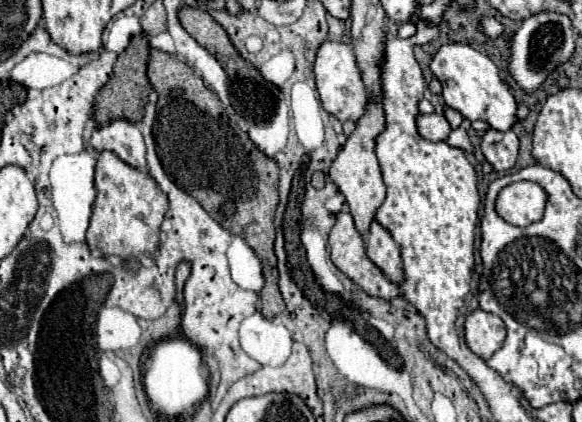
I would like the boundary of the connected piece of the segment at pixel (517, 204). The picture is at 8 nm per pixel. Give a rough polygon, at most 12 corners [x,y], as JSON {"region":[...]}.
{"region":[[513,182],[497,196],[497,212],[515,226],[543,218],[547,192]]}

